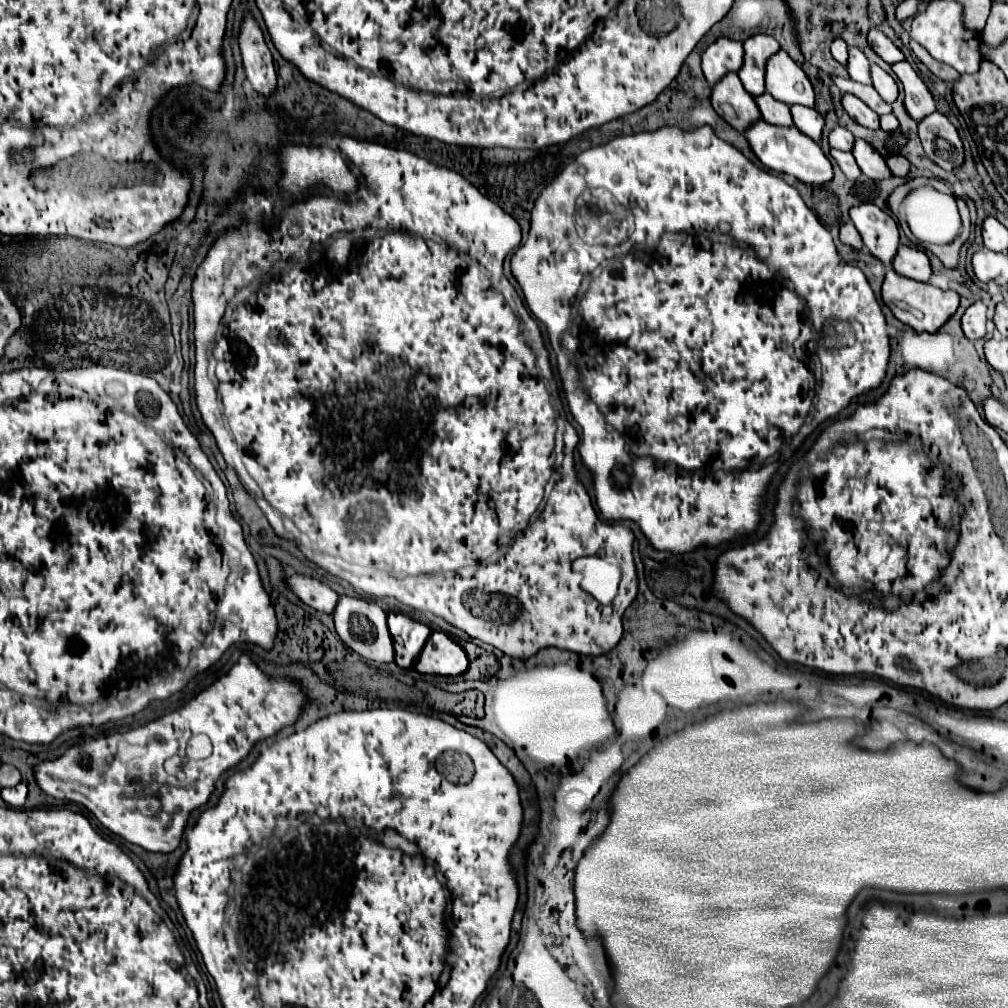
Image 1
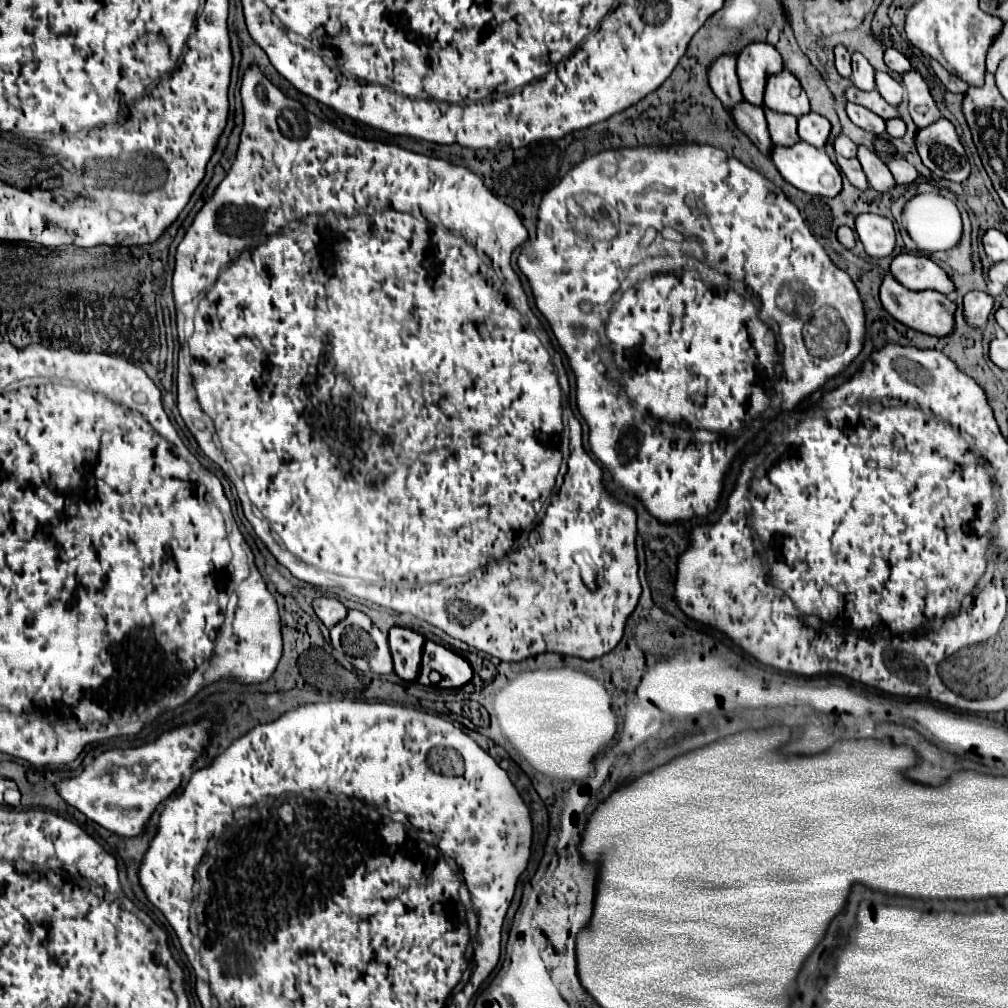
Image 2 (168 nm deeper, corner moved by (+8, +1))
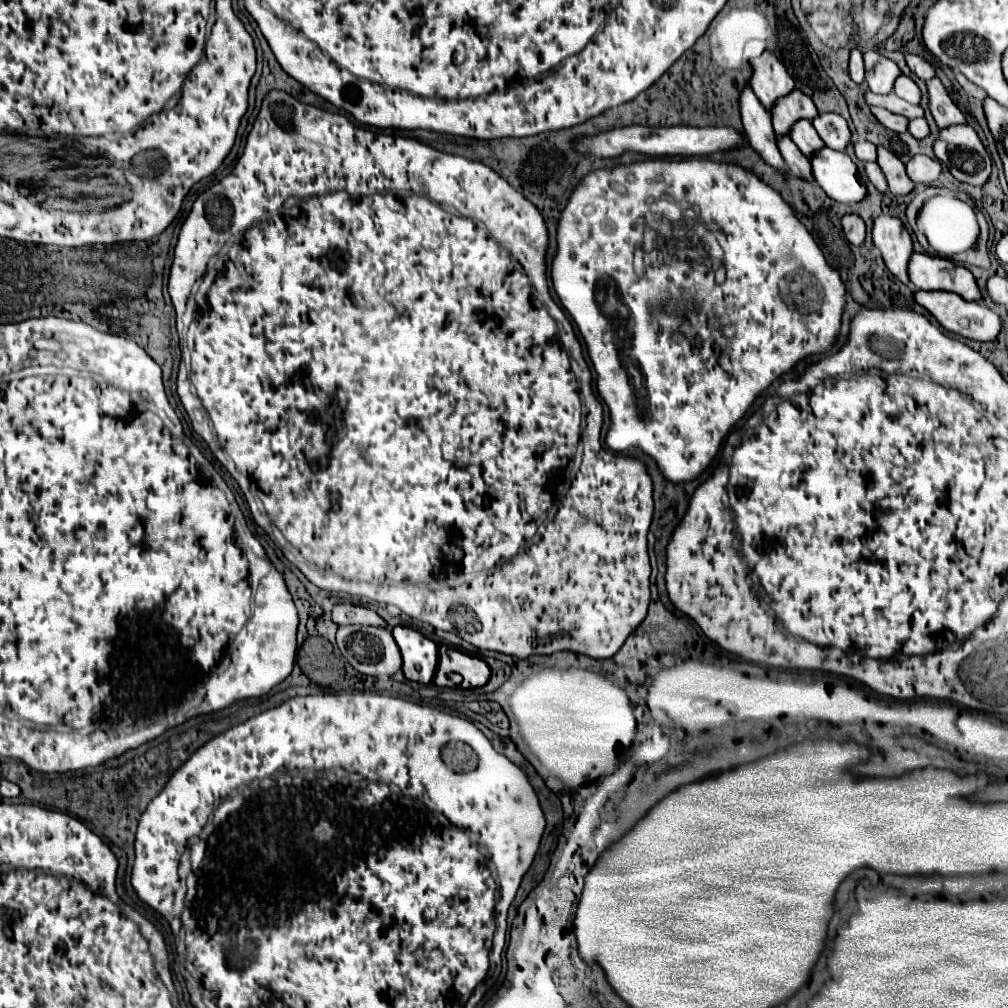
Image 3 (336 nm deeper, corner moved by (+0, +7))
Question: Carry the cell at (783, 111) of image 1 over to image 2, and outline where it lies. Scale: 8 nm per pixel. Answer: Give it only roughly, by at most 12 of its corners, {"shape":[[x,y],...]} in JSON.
{"shape":[[766,110],[776,146],[800,142],[796,116]]}

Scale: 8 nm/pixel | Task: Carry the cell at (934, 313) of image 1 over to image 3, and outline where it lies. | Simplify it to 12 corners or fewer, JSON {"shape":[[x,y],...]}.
{"shape":[[914,292],[942,328],[996,340],[1000,316],[954,292]]}

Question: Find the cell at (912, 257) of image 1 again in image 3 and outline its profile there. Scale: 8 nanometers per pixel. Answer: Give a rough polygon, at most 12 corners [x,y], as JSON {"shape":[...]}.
{"shape":[[914,252],[918,290],[980,298],[974,276],[948,258]]}

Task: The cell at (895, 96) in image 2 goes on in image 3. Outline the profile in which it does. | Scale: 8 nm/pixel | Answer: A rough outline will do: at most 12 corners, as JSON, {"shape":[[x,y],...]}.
{"shape":[[900,74],[894,92],[910,104],[920,102],[920,90],[912,78]]}

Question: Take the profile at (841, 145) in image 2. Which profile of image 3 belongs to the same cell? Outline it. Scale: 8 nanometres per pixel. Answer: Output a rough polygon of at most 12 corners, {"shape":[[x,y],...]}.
{"shape":[[866,140],[854,144],[858,160],[876,160],[876,146]]}

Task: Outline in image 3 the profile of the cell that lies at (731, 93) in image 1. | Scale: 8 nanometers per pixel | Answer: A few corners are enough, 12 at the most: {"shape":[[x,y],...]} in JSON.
{"shape":[[790,136],[776,144],[792,174],[812,182],[808,158]]}

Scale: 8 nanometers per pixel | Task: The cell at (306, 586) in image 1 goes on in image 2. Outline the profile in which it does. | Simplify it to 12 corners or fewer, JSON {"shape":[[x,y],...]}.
{"shape":[[328,596],[316,598],[318,618],[328,628],[348,614],[344,604]]}

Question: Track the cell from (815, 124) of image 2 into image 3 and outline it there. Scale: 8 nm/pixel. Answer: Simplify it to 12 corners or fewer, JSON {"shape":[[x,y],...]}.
{"shape":[[840,114],[812,120],[822,142],[844,150],[850,130]]}

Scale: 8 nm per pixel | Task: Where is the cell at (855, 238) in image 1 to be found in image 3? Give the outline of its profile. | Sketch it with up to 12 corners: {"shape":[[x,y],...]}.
{"shape":[[860,216],[842,218],[842,228],[850,244],[860,246],[866,236],[866,226]]}

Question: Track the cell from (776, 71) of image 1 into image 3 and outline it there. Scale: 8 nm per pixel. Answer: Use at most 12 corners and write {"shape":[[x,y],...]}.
{"shape":[[798,88],[778,98],[772,112],[776,134],[788,134],[800,118],[818,114],[814,102]]}

